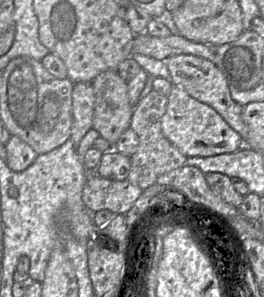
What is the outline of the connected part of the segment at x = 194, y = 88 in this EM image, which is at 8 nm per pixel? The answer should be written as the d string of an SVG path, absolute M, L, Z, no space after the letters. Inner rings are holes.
M195 55L172 56L165 60L165 64L170 73L169 77L170 81L174 85L178 85L181 88L183 88L185 92L191 97L207 104L208 106L212 107L215 111L217 111L222 116L222 118L230 125L230 127L232 127L237 133L240 134L240 136L243 139L243 145L244 145L244 140L246 140L247 137L247 127L243 120L244 106L241 106L232 99L228 81L225 75L222 73L222 71L211 61Z

